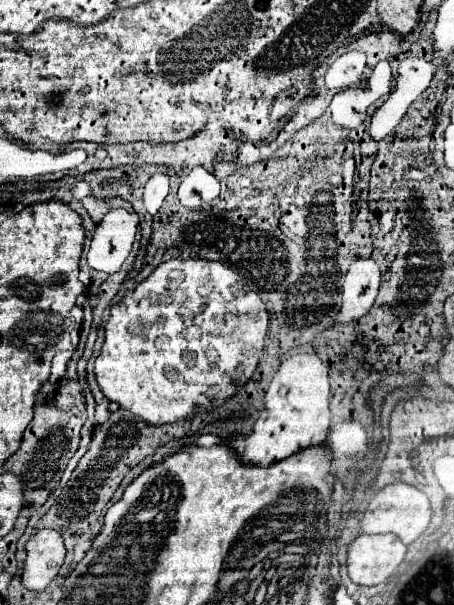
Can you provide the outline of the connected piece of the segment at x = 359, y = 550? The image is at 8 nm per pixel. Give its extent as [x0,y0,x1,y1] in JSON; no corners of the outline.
[348,533,406,585]

